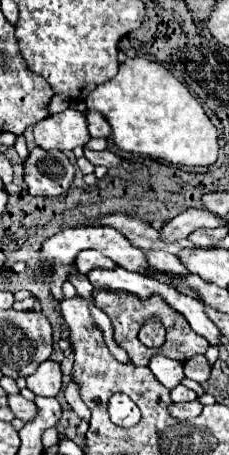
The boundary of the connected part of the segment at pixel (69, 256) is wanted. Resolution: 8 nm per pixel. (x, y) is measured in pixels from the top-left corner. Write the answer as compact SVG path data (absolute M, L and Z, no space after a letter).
M77 226L77 228L65 228L61 232L57 232L55 236L47 238L43 244L41 244L41 250L39 250L39 260L43 262L43 266L69 266L75 262L75 256L83 250L89 250L89 248L95 248L99 250L101 254L109 256L111 260L115 260L121 268L125 270L135 270L135 272L143 272L147 276L153 276L161 282L163 276L149 268L147 266L147 260L145 260L145 254L139 250L139 248L131 248L131 244L127 244L127 238L125 236L119 236L119 232L115 232L115 228L95 228L95 226Z

